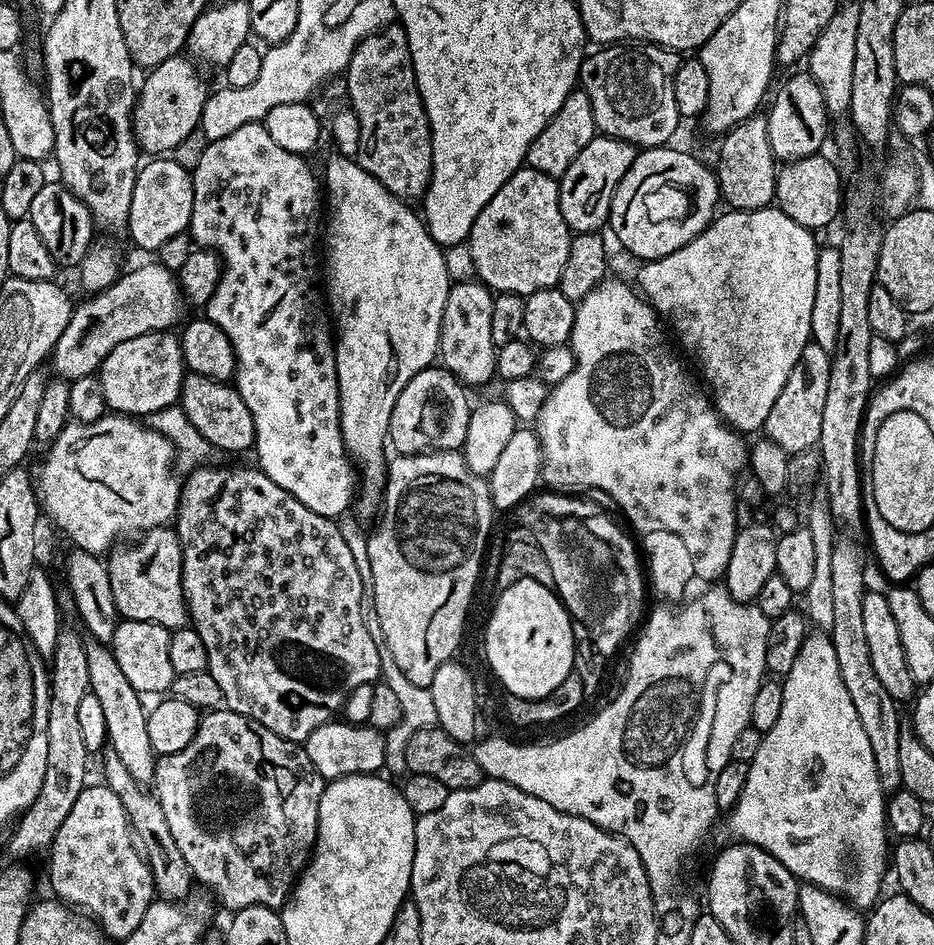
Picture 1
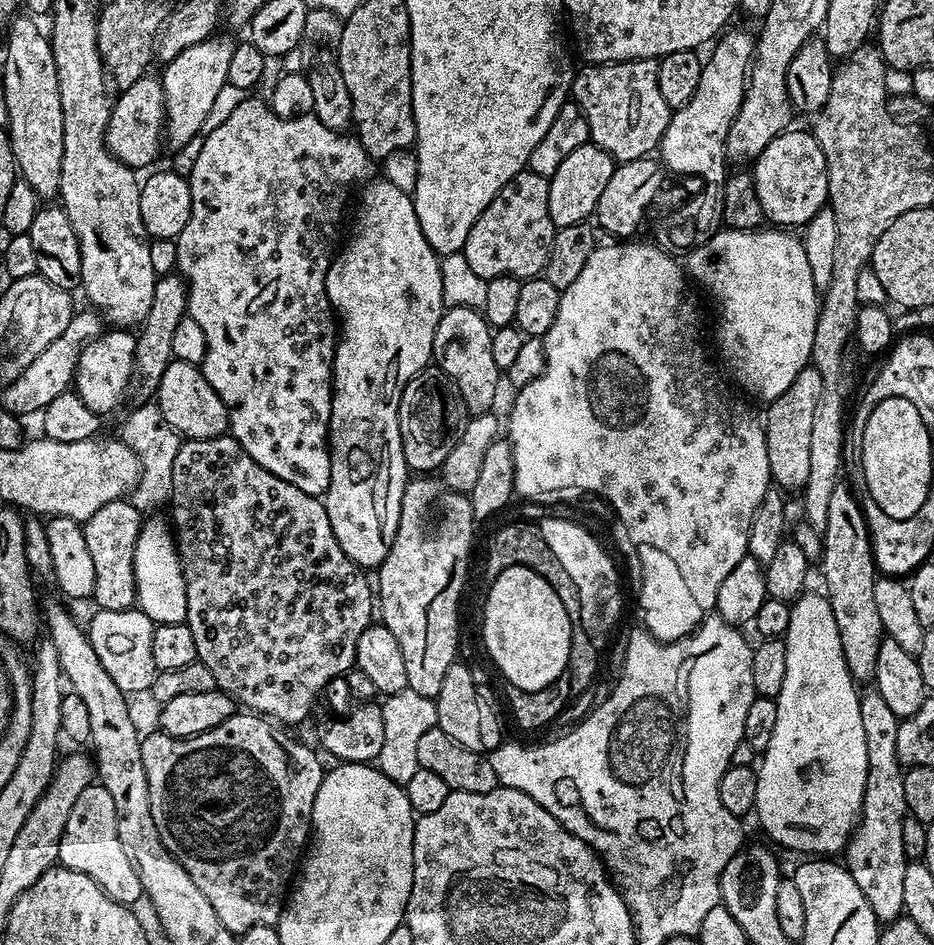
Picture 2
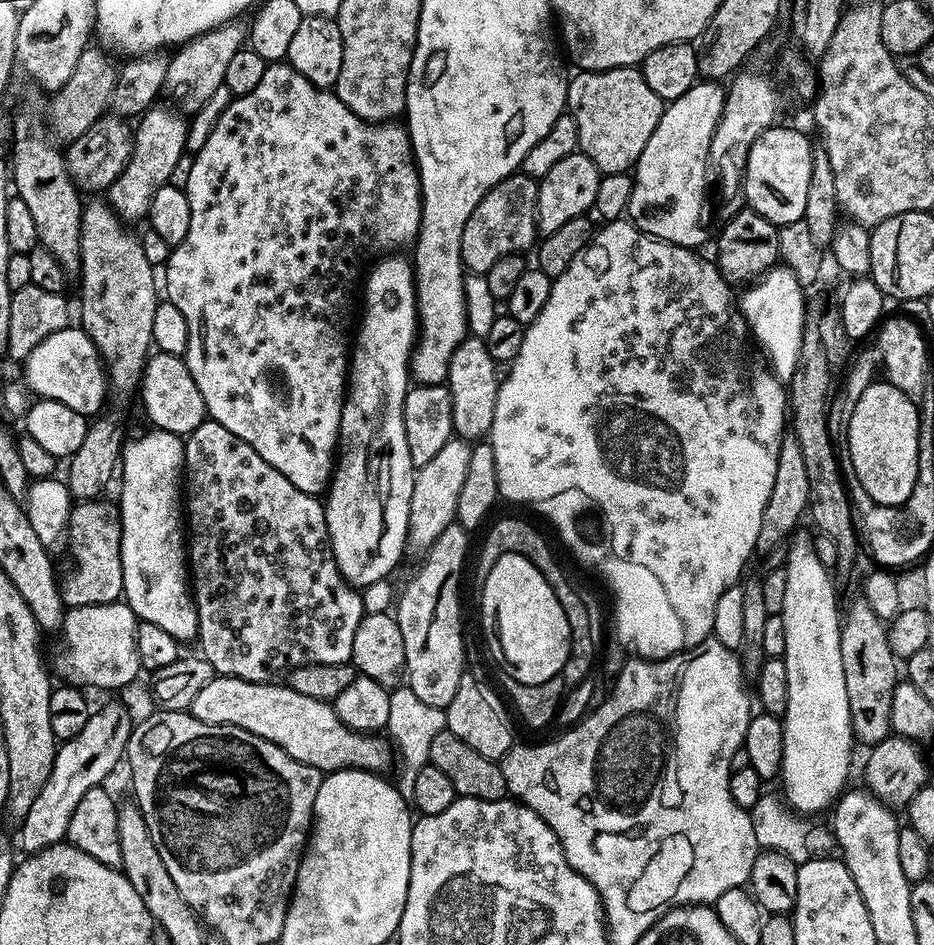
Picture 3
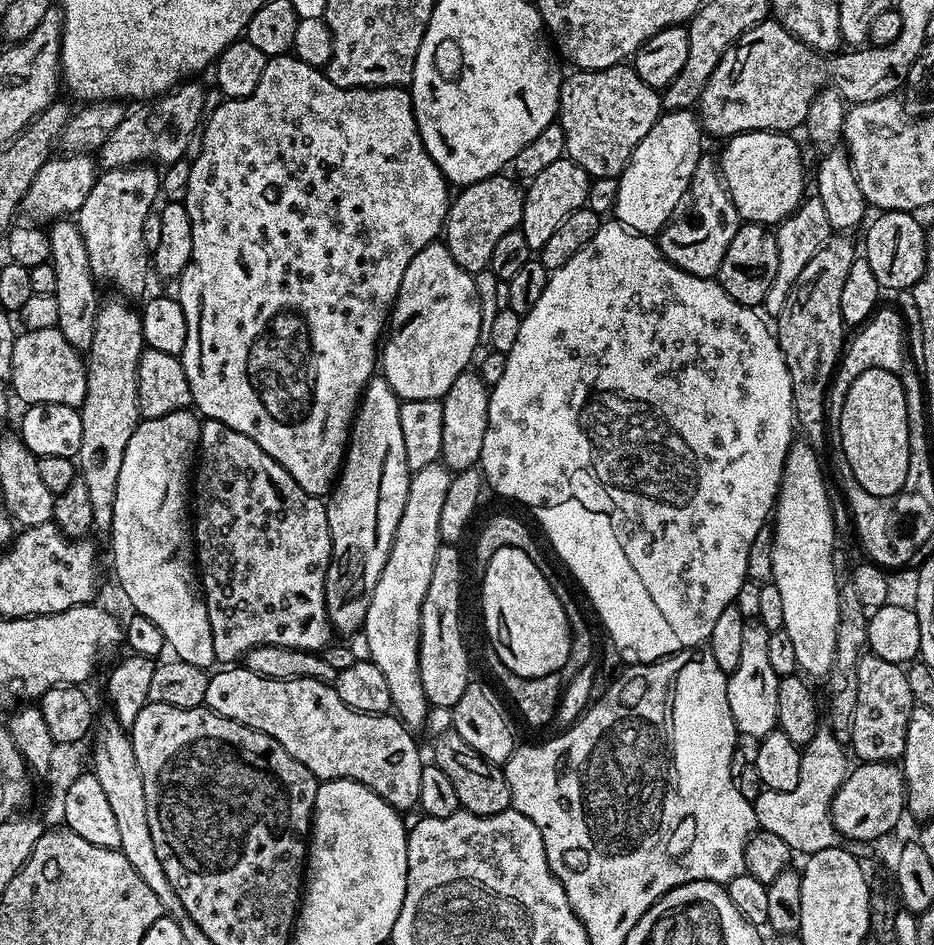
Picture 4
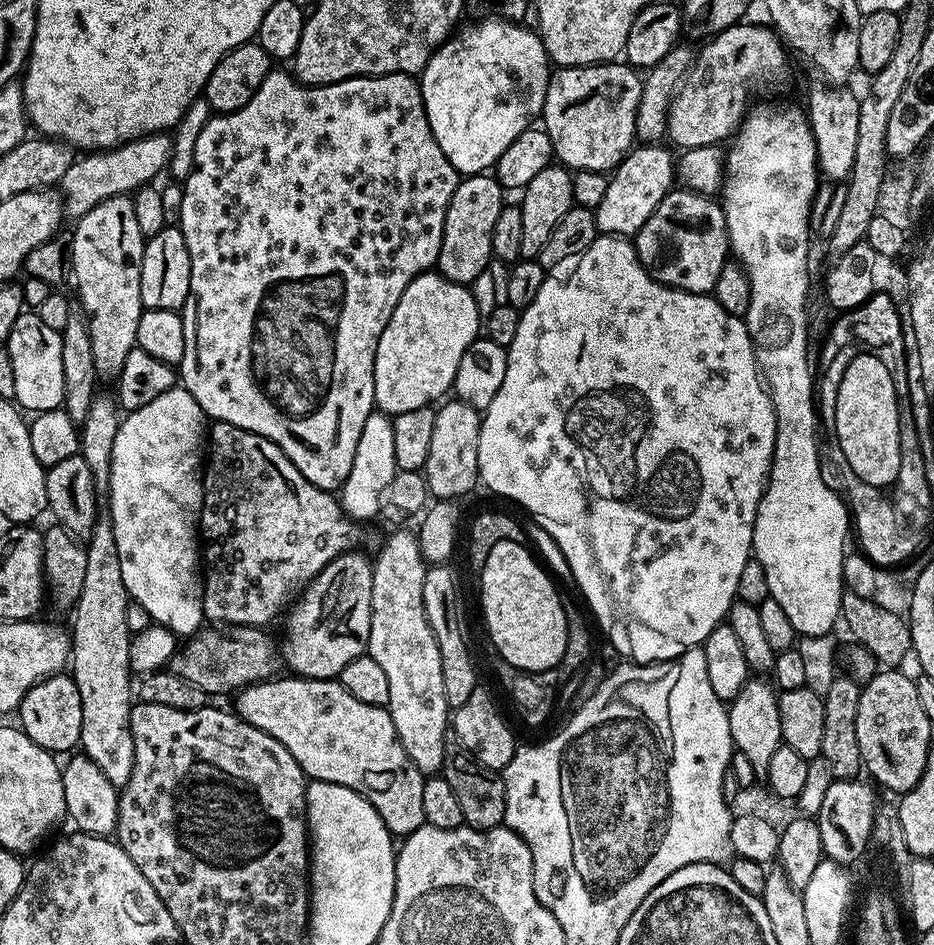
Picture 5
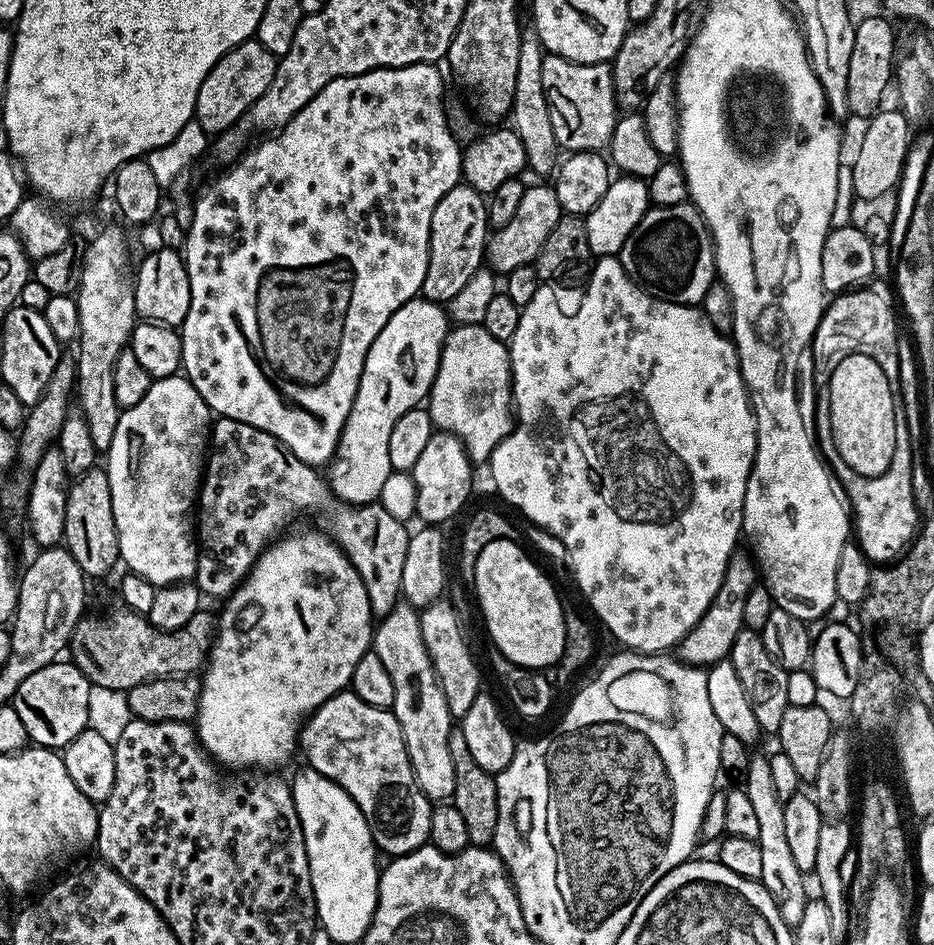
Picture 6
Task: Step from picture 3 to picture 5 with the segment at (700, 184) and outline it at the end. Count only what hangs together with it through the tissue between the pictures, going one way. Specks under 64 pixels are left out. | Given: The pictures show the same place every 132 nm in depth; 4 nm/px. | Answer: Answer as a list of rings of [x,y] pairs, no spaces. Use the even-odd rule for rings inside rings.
[[[640,144],[624,157],[622,163],[608,176],[606,194],[594,209],[596,226],[609,236],[635,237],[638,229],[654,214],[658,202],[674,188],[674,156],[660,144]]]

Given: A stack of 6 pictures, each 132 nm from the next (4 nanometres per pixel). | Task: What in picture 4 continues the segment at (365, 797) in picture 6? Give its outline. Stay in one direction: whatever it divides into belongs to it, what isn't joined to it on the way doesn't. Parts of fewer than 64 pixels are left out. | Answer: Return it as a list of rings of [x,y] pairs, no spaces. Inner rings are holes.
[[[224,666],[221,672],[213,671],[208,678],[203,707],[217,712],[222,718],[242,722],[282,745],[306,770],[315,774],[317,781],[357,780],[362,786],[374,790],[390,807],[397,810],[415,809],[418,805],[418,782],[422,778],[425,761],[420,760],[420,748],[413,733],[395,715],[375,716],[354,710],[338,698],[332,684],[320,680],[298,678],[275,680],[262,678],[243,666]]]

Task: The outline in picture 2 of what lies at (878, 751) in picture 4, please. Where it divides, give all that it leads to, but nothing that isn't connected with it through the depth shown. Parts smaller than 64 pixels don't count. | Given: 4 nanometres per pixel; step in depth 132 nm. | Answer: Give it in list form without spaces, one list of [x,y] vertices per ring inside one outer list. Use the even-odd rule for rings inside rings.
[[[838,482],[834,494],[830,494],[830,510],[826,510],[826,530],[823,532],[823,556],[818,568],[824,571],[824,588],[830,610],[834,610],[834,622],[838,622],[838,634],[842,638],[842,654],[853,681],[871,681],[878,666],[878,646],[885,640],[882,618],[878,618],[878,606],[874,603],[874,582],[878,578],[876,557],[872,555],[872,537],[868,531],[866,514],[856,501],[856,493],[847,483]]]

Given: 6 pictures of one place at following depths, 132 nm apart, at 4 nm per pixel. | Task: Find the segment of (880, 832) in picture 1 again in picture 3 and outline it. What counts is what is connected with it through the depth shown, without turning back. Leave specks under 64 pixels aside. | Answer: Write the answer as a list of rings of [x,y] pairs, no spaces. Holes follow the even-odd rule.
[[[795,540],[787,549],[788,564],[783,565],[786,602],[782,602],[779,613],[786,630],[786,650],[782,658],[786,662],[790,694],[782,717],[784,745],[778,780],[784,783],[782,796],[793,813],[827,813],[849,783],[854,745],[850,702],[846,699],[846,674],[842,674],[842,608],[836,605],[833,573],[819,561],[813,541]]]

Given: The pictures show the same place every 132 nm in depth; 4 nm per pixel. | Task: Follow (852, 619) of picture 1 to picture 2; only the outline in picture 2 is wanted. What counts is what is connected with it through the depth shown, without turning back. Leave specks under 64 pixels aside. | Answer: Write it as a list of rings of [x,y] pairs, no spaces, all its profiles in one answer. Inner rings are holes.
[[[869,690],[868,693],[865,691],[861,695],[860,709],[862,710],[862,731],[868,739],[868,789],[862,794],[860,818],[848,840],[846,867],[854,878],[854,882],[858,882],[858,890],[866,894],[868,908],[874,910],[877,921],[887,922],[897,920],[904,911],[904,903],[900,901],[900,895],[902,886],[906,883],[906,866],[910,863],[900,845],[900,821],[908,815],[906,786],[902,779],[902,767],[897,751],[898,728],[902,720],[901,717],[892,714],[890,706],[882,702],[882,694],[875,690]]]

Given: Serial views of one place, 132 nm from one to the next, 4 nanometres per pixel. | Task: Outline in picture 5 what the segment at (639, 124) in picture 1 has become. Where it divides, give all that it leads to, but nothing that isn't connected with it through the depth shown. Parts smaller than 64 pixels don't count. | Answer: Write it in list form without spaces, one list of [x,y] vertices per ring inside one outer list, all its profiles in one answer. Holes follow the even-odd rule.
[[[627,63],[557,67],[548,78],[542,113],[542,127],[550,134],[555,159],[576,172],[611,173],[634,147],[638,98],[642,98],[642,76]]]

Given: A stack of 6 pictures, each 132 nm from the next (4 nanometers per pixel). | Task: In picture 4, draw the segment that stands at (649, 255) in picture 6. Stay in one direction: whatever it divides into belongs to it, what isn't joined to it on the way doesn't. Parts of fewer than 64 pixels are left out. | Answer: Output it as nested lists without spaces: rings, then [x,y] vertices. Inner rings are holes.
[[[701,155],[688,193],[680,199],[674,214],[658,233],[660,253],[674,266],[686,270],[686,274],[715,277],[722,266],[722,257],[741,223],[738,210],[728,193],[728,186],[721,177],[717,157]]]

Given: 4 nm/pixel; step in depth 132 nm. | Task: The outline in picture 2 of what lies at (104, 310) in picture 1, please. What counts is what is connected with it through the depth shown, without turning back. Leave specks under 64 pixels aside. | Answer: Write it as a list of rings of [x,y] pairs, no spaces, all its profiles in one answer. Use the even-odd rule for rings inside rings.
[[[77,311],[63,334],[54,338],[54,342],[50,342],[50,346],[46,346],[46,350],[42,350],[42,354],[38,354],[38,358],[34,358],[34,362],[30,362],[26,370],[22,370],[22,374],[18,374],[18,378],[14,378],[10,386],[2,389],[3,411],[10,412],[17,418],[25,418],[24,416],[30,415],[31,412],[43,413],[44,408],[50,406],[54,398],[58,398],[58,394],[67,392],[73,387],[78,358],[82,350],[102,332],[101,317],[95,311],[87,311]]]

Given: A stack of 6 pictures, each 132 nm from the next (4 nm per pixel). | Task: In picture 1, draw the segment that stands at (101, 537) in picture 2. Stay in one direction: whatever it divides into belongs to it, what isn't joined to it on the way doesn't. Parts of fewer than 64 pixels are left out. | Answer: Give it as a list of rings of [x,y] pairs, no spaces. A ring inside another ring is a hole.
[[[175,527],[152,528],[123,546],[113,547],[107,553],[106,563],[117,617],[154,622],[169,630],[189,623],[188,603],[184,600],[182,586],[182,546]]]

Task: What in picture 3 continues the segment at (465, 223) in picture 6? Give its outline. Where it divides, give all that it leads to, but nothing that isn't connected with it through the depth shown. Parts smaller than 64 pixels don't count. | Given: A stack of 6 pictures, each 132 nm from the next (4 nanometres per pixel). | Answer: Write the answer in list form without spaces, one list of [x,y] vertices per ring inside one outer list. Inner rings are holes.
[[[513,174],[507,176],[502,182],[498,182],[498,186],[491,188],[482,198],[482,202],[474,206],[474,214],[470,214],[470,219],[466,221],[466,230],[462,230],[462,262],[469,273],[488,272],[490,266],[498,262],[498,258],[506,258],[515,252],[527,253],[527,248],[531,249],[537,243],[536,207],[538,206],[539,189],[537,181],[523,174]]]

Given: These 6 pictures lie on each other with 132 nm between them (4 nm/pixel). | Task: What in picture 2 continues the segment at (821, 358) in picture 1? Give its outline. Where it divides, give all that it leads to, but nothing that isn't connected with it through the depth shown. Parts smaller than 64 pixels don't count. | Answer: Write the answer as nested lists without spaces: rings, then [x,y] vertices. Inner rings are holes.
[[[814,367],[800,371],[798,378],[790,382],[786,394],[767,405],[768,417],[763,417],[766,434],[766,458],[770,458],[770,474],[775,487],[788,494],[799,493],[810,478],[810,429],[814,426],[814,410],[818,410],[818,398],[822,398],[822,374]]]

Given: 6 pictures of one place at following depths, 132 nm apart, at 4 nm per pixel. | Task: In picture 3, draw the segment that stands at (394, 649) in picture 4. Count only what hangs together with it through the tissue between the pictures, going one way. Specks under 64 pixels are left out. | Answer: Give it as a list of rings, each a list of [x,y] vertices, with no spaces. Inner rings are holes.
[[[453,438],[430,458],[430,462],[415,469],[410,494],[410,518],[408,519],[407,547],[417,554],[423,554],[438,540],[442,530],[454,523],[458,510],[458,493],[462,490],[466,470],[470,467],[472,444],[467,440]]]

